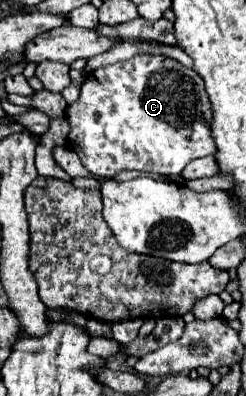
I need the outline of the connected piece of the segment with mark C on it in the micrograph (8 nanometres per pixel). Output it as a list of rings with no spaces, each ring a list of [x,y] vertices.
[[[135,56],[105,68],[87,72],[81,84],[79,100],[65,108],[69,120],[69,146],[77,152],[83,166],[101,176],[113,178],[121,170],[149,170],[165,176],[177,176],[195,158],[215,154],[215,142],[209,136],[211,104],[203,80],[193,68],[165,56]]]

